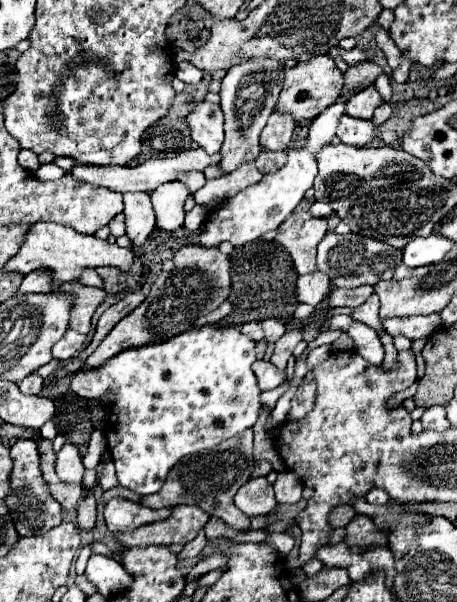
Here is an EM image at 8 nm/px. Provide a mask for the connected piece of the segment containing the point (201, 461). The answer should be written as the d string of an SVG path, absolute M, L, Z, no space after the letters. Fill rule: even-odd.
M248 428L216 448L208 452L198 452L192 456L186 456L180 460L172 472L168 474L164 486L160 492L144 496L142 504L148 508L174 508L178 504L194 504L206 510L210 516L222 518L228 526L246 532L250 526L248 516L244 516L236 506L234 506L234 492L236 492L236 482L246 482L250 478L250 466L254 466L254 456L252 456L252 440L254 440L254 430Z

